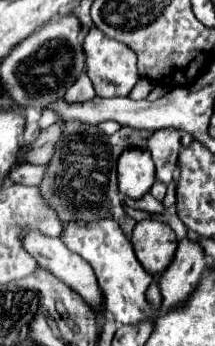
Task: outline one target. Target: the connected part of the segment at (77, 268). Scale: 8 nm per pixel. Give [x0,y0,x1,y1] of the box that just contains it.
[20,231,104,311]

